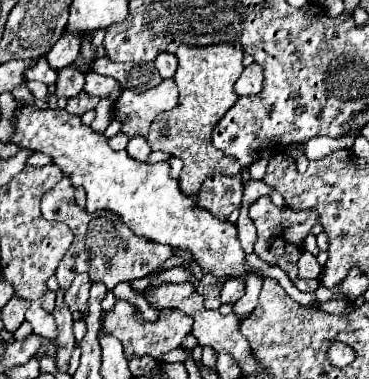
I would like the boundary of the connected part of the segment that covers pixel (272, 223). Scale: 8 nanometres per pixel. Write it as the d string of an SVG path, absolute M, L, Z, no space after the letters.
M261 196L257 198L251 206L249 206L249 218L255 222L257 228L257 242L255 242L255 254L269 262L269 264L277 264L281 266L291 280L295 280L297 276L297 260L301 256L301 242L303 238L309 234L311 226L317 224L317 214L313 210L293 210L293 208L277 208L273 206L269 196Z

